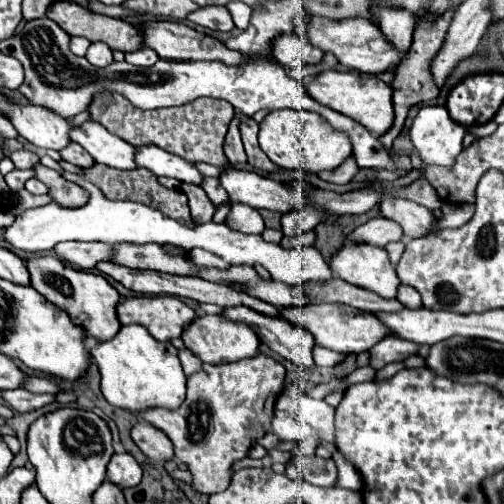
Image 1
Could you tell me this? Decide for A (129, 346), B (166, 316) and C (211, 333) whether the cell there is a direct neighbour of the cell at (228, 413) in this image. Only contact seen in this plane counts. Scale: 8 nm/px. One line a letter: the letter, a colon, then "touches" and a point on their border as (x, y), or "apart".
A: touches (169, 408)
B: apart
C: touches (231, 361)

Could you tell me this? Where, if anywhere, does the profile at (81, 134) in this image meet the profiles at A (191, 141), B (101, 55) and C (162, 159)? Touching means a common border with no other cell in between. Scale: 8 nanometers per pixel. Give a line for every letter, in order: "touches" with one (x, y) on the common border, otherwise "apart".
A: touches (112, 133)
B: apart
C: touches (133, 157)

